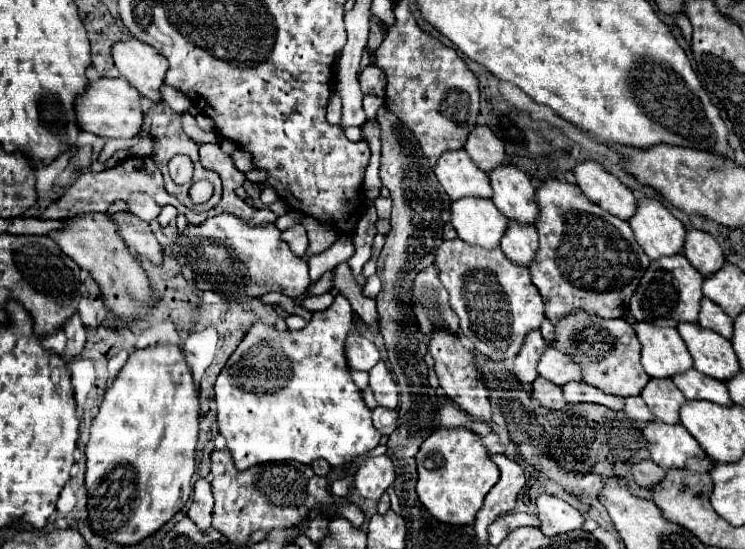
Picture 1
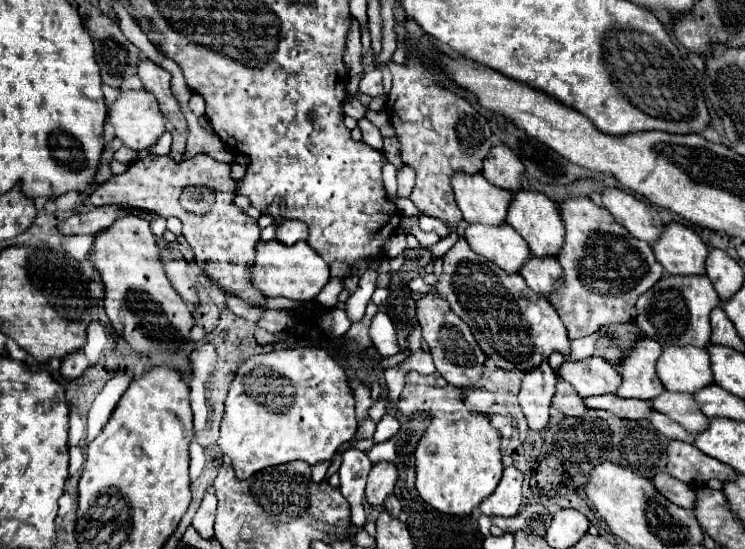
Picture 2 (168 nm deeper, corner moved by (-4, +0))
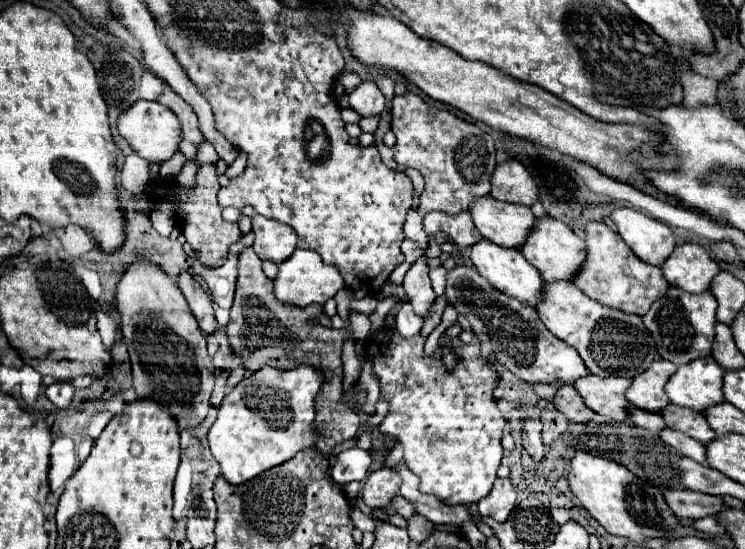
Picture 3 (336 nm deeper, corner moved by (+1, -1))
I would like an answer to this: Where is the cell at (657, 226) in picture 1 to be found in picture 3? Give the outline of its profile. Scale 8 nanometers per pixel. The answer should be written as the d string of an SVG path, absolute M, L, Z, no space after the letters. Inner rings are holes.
M697 244L677 246L663 264L667 282L693 294L707 292L719 270L719 264L711 260L711 256Z

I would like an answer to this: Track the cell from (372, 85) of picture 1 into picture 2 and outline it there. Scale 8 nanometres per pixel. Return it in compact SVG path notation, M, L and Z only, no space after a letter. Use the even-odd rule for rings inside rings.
M372 69L368 73L362 75L360 79L360 91L370 95L370 97L376 97L382 93L382 71L380 69Z

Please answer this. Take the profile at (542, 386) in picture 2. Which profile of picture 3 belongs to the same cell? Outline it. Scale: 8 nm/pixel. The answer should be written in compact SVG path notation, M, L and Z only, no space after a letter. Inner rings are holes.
M531 418L525 422L523 428L523 448L527 450L527 454L539 462L543 458L543 442L541 442L541 420L539 418Z

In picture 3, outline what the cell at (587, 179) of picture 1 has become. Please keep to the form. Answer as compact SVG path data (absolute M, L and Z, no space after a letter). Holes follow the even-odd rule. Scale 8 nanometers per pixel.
M617 208L611 214L621 238L643 262L661 266L677 246L677 240L669 226L633 208Z

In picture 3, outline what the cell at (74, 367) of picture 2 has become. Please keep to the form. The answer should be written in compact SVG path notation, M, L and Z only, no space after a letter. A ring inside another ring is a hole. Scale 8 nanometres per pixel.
M55 382L47 388L45 394L59 410L65 410L65 408L69 408L71 398L73 398L73 384L71 382Z

